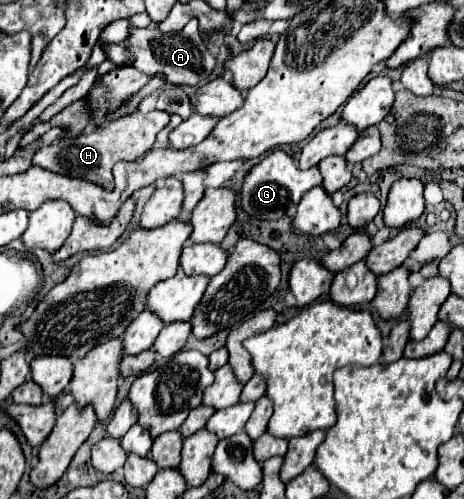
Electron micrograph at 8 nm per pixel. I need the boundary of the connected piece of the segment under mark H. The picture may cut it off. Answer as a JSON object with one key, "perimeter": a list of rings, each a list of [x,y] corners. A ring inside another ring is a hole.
{"perimeter":[[[132,112],[124,118],[112,120],[112,122],[104,122],[102,126],[94,128],[92,132],[82,132],[78,136],[64,136],[54,140],[50,146],[40,148],[34,158],[32,158],[32,166],[40,166],[44,170],[50,170],[54,174],[62,174],[62,176],[72,176],[72,178],[80,178],[80,180],[88,180],[94,184],[100,184],[108,190],[114,188],[114,178],[112,178],[112,166],[116,162],[132,162],[142,158],[154,144],[156,134],[164,128],[164,124],[168,124],[170,114],[168,112],[148,112],[148,114],[140,114],[140,112]]]}

